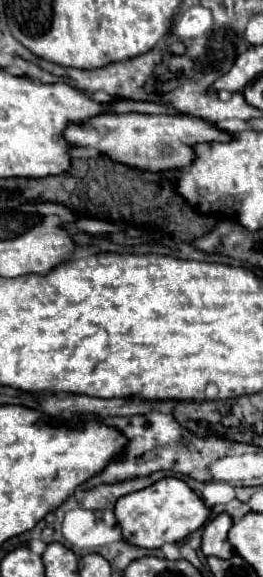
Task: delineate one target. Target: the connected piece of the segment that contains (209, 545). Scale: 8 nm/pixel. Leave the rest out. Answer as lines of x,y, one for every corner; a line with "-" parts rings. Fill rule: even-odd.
227,513
217,515
203,527
203,543
201,549
209,557
219,557
219,559
229,559
233,555
233,547
227,541
227,531
233,525
233,519

